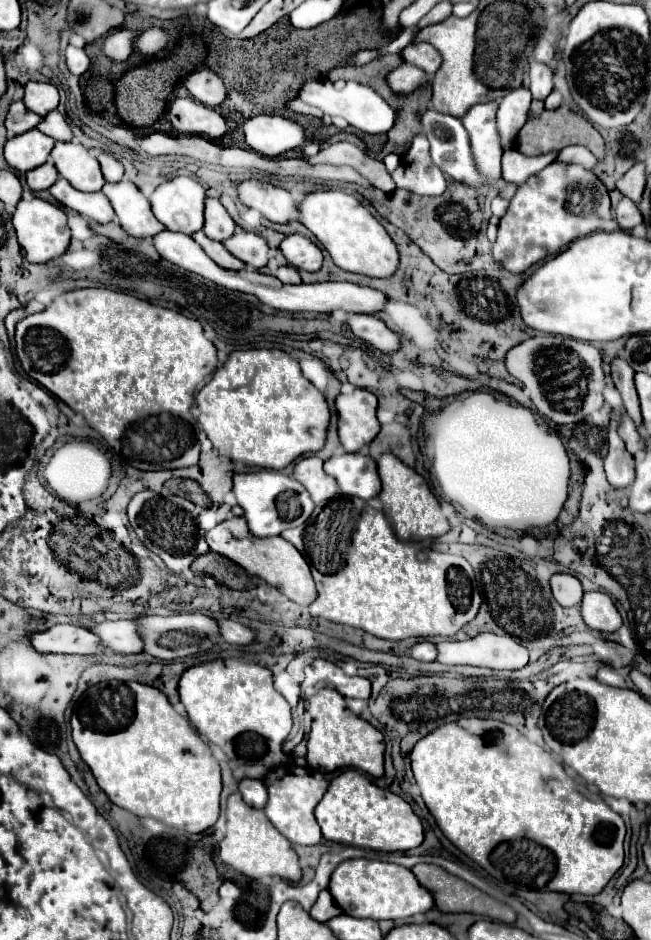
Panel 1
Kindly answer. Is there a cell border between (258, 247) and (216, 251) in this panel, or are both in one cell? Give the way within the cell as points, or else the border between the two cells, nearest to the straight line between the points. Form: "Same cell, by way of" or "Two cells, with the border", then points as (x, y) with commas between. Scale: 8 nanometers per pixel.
Two cells, with the border (222, 242), (248, 268)

